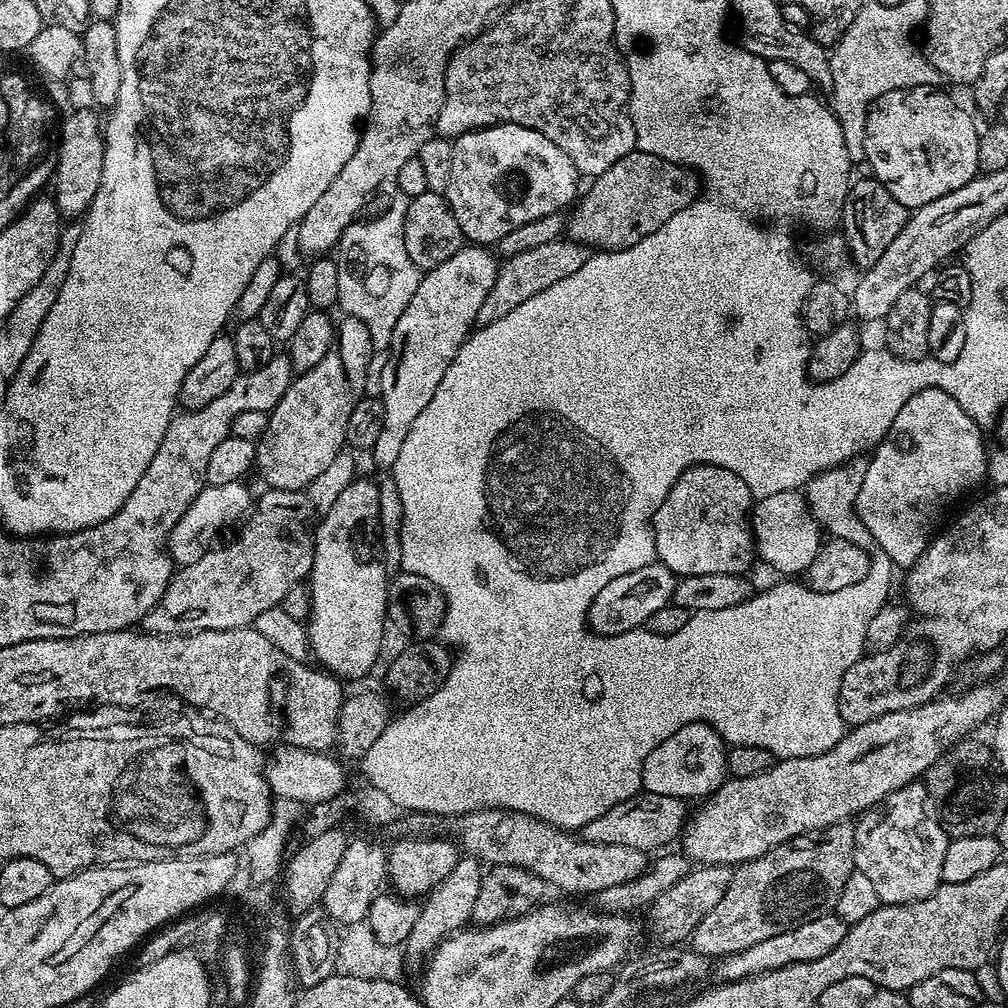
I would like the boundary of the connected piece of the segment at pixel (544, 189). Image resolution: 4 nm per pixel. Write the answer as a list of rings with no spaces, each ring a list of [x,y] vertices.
[[[495,124],[492,128],[480,128],[477,132],[455,137],[452,149],[454,159],[450,162],[450,186],[446,199],[454,218],[458,218],[465,241],[473,245],[495,245],[496,241],[510,234],[510,230],[534,222],[534,218],[546,218],[546,214],[563,213],[577,199],[576,187],[582,183],[582,177],[570,154],[554,146],[554,142],[538,130],[517,124]]]

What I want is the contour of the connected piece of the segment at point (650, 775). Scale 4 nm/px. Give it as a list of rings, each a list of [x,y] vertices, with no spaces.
[[[687,724],[682,726],[682,730],[678,730],[678,734],[670,734],[670,738],[666,738],[666,742],[662,742],[662,746],[658,746],[646,758],[646,762],[642,766],[643,791],[650,794],[666,794],[670,798],[678,798],[685,802],[707,798],[724,785],[724,781],[729,775],[727,766],[728,751],[724,740],[710,725]]]

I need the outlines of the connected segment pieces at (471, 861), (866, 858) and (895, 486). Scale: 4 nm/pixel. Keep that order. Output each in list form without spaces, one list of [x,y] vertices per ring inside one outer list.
[[[461,855],[459,862],[434,886],[427,896],[423,897],[420,904],[418,922],[414,922],[414,930],[410,930],[407,940],[402,945],[402,952],[412,960],[427,961],[432,951],[447,938],[469,927],[474,914],[474,902],[478,898],[478,886],[482,875],[480,861],[472,856]]]
[[[913,782],[894,790],[879,806],[868,809],[855,821],[852,863],[855,871],[870,878],[881,904],[914,902],[940,887],[942,857],[949,839],[926,786]]]
[[[927,388],[911,396],[906,406],[898,410],[898,418],[894,418],[890,430],[867,457],[865,477],[857,494],[857,516],[873,535],[875,547],[886,553],[897,569],[911,568],[912,563],[926,551],[940,511],[955,496],[985,483],[989,453],[984,452],[984,436],[974,418],[970,418],[970,414],[966,414],[950,394],[937,388]]]

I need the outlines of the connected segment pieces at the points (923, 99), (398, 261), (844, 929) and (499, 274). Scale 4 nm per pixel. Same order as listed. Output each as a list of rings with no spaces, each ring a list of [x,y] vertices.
[[[936,86],[890,90],[872,103],[866,118],[863,159],[868,159],[872,167],[871,175],[910,210],[926,206],[926,202],[934,202],[934,198],[942,198],[942,194],[950,194],[950,190],[958,190],[958,186],[966,186],[966,182],[975,180],[980,172],[980,132],[972,121],[973,113],[959,108],[946,93],[939,90]]]
[[[395,195],[379,214],[371,218],[361,218],[351,224],[342,234],[340,243],[334,252],[338,266],[338,298],[336,303],[344,316],[353,316],[366,324],[370,330],[373,349],[387,349],[388,339],[392,337],[394,326],[398,326],[398,318],[402,318],[402,310],[406,310],[406,302],[414,298],[414,290],[418,290],[418,282],[422,275],[421,269],[410,262],[410,254],[406,254],[404,241],[404,223],[409,197]]]
[[[825,914],[802,922],[790,930],[782,930],[782,934],[774,934],[774,938],[766,938],[763,942],[750,946],[750,950],[738,950],[729,956],[721,956],[715,961],[715,979],[721,984],[738,982],[742,978],[750,978],[758,974],[766,974],[770,970],[778,970],[782,966],[790,966],[794,962],[814,962],[814,958],[823,958],[830,954],[838,942],[847,934],[849,925],[843,924],[835,914]]]
[[[561,238],[554,242],[545,242],[535,250],[525,250],[522,254],[514,254],[514,258],[504,260],[496,269],[494,286],[490,286],[486,299],[478,309],[477,325],[483,326],[490,322],[498,322],[498,318],[506,318],[506,314],[510,314],[510,310],[517,306],[522,306],[526,298],[534,298],[534,294],[554,286],[554,282],[562,282],[562,278],[578,274],[578,270],[586,266],[589,255],[590,250],[585,244]]]

